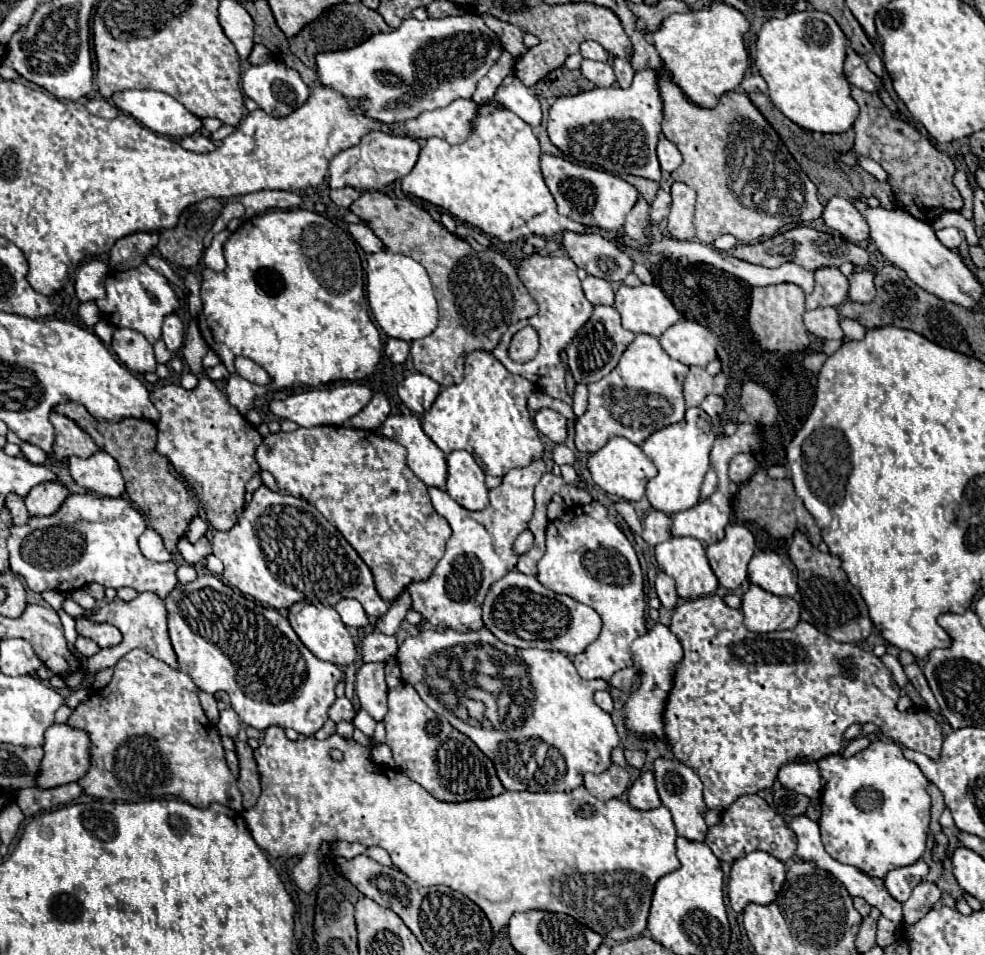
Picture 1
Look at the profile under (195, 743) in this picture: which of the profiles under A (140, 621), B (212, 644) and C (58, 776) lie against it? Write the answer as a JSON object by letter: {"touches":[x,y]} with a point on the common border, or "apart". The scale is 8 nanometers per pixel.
{"A":{"touches":[155,657]},"B":{"touches":[189,677]},"C":{"touches":[88,747]}}

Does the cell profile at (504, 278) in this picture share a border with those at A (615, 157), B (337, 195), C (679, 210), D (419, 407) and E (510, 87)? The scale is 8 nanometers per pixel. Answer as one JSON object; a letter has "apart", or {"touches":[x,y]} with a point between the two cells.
{"A":"apart","B":{"touches":[355,199]},"C":"apart","D":{"touches":[430,378]},"E":"apart"}

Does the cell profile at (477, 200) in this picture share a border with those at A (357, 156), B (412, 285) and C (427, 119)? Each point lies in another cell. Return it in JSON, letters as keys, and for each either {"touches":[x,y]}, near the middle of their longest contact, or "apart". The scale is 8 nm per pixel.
{"A":{"touches":[415,162]},"B":"apart","C":{"touches":[458,142]}}

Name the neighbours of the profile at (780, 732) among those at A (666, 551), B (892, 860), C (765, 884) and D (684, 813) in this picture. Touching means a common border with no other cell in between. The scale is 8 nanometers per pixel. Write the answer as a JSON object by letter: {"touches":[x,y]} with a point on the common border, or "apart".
{"A":{"touches":[697,597]},"B":{"touches":[891,740]},"C":"apart","D":{"touches":[699,778]}}

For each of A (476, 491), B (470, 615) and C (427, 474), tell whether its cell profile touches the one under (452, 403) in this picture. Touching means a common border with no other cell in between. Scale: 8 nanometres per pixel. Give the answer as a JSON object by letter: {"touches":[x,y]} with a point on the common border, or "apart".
{"A":{"touches":[473,458]},"B":{"touches":[521,466]},"C":{"touches":[430,438]}}

